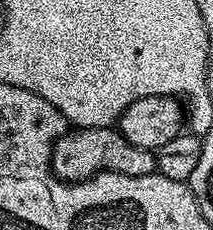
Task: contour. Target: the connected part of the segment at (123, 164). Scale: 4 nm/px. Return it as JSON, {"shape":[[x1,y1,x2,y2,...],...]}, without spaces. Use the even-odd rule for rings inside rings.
{"shape":[[114,126,74,128,54,141,50,168,63,182,83,182,85,178,104,172,116,172,124,176,148,176,155,173,156,154,153,150,136,148,136,144,130,144,121,130]]}

